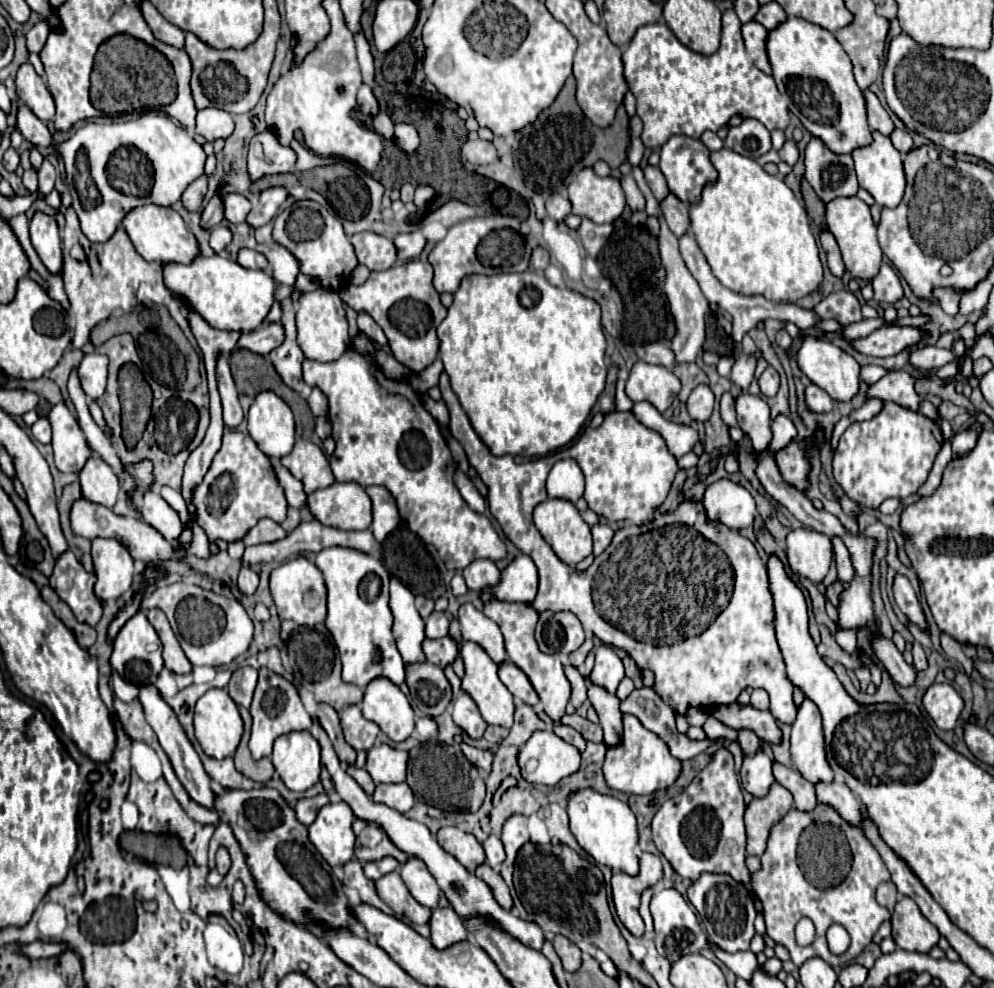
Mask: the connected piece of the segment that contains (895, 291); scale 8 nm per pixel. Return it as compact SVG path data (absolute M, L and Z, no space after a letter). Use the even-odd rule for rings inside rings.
M887 264L881 266L879 274L871 282L873 282L873 290L875 290L873 298L877 302L893 304L893 302L897 302L903 296L903 288L901 288L901 282L897 278L897 272L891 266L887 266Z

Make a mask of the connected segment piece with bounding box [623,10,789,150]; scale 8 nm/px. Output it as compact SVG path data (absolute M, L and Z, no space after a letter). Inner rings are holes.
M733 10L723 12L723 34L721 34L721 48L713 56L701 56L687 46L683 46L677 36L669 30L665 22L653 22L641 26L633 40L629 42L627 50L623 52L623 76L637 98L637 116L643 120L643 134L641 140L647 148L661 148L671 136L685 134L691 138L699 138L705 130L717 132L721 126L729 122L733 114L743 114L745 118L757 118L765 128L785 130L789 126L787 110L789 100L781 98L773 76L763 74L751 58L745 54L745 46L741 40L741 22Z

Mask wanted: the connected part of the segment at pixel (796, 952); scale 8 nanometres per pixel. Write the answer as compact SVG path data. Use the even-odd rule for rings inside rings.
M819 804L811 814L797 812L795 808L789 810L789 814L771 828L767 850L761 856L761 864L763 864L763 868L759 872L751 874L751 884L765 908L767 936L773 938L777 944L783 944L789 950L791 960L797 966L801 966L809 958L823 958L831 966L841 966L841 964L851 962L857 954L861 954L861 950L867 944L871 944L881 922L889 918L889 910L885 906L881 906L875 898L877 886L889 880L889 870L885 870L885 864L881 862L881 856L877 854L877 850L873 850L873 846L869 846L869 840L865 838L863 830L849 826L831 806ZM803 916L811 918L817 928L815 942L809 946L799 946L793 938L793 928ZM833 924L841 924L851 936L851 946L841 956L831 954L827 940L825 940L825 932Z

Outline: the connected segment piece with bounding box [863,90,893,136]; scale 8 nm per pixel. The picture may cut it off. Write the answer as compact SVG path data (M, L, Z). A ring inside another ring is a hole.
M863 90L863 96L865 96L865 104L867 104L867 118L869 118L871 130L877 130L877 132L889 136L893 130L893 120L889 118L887 110L881 106L879 98L871 90Z

